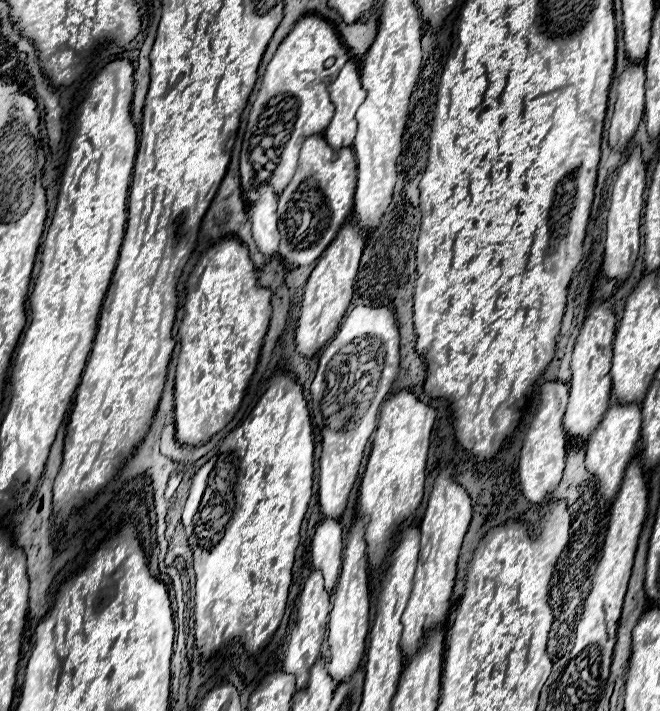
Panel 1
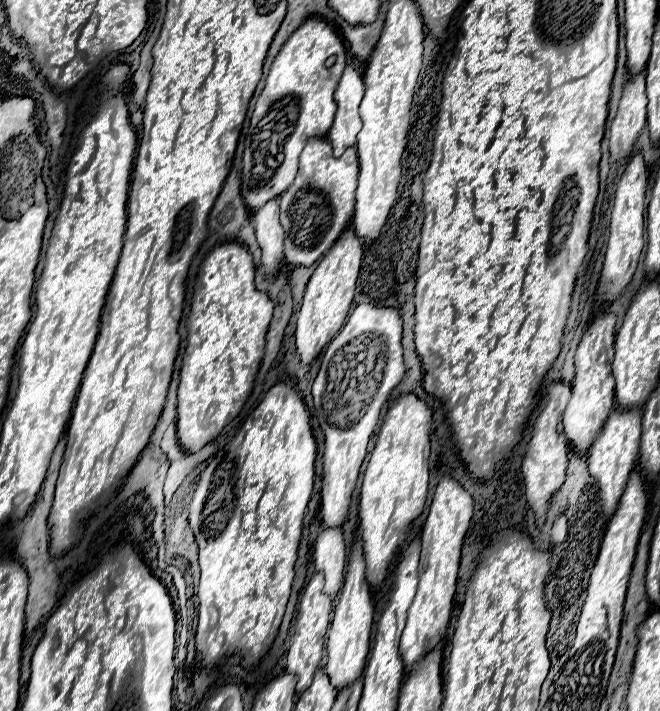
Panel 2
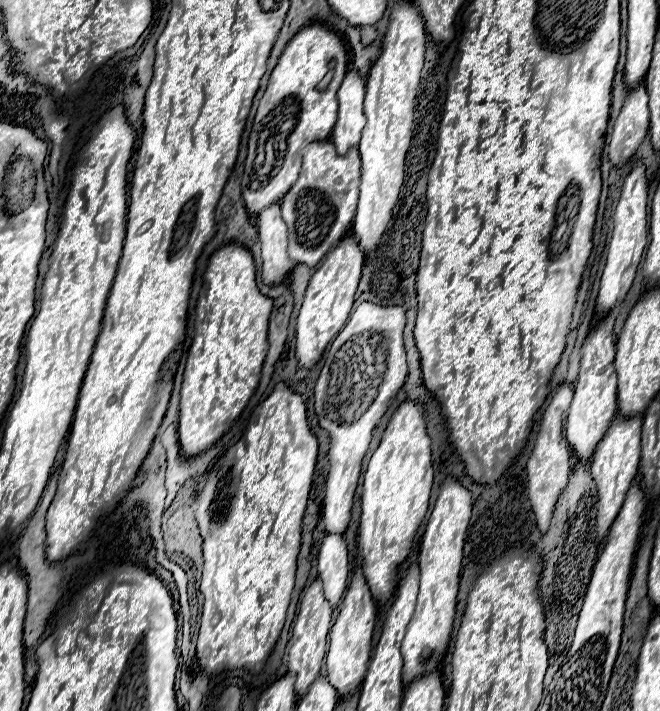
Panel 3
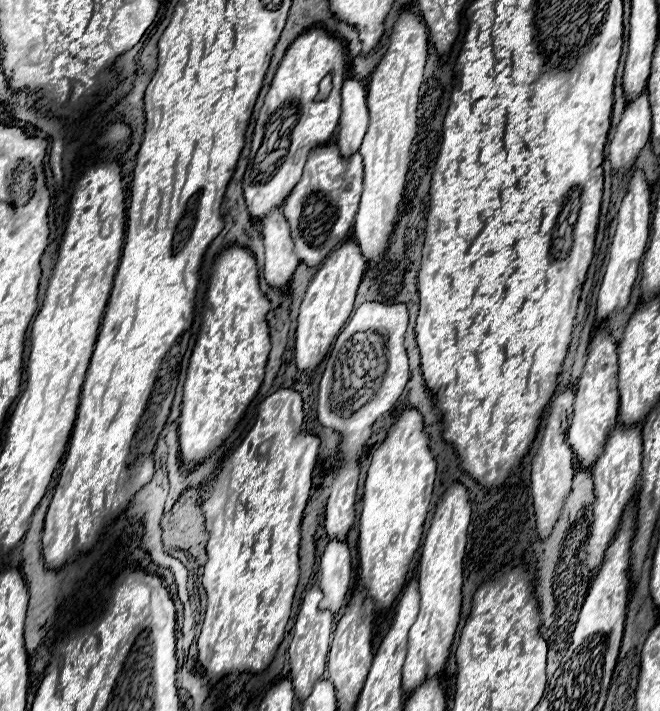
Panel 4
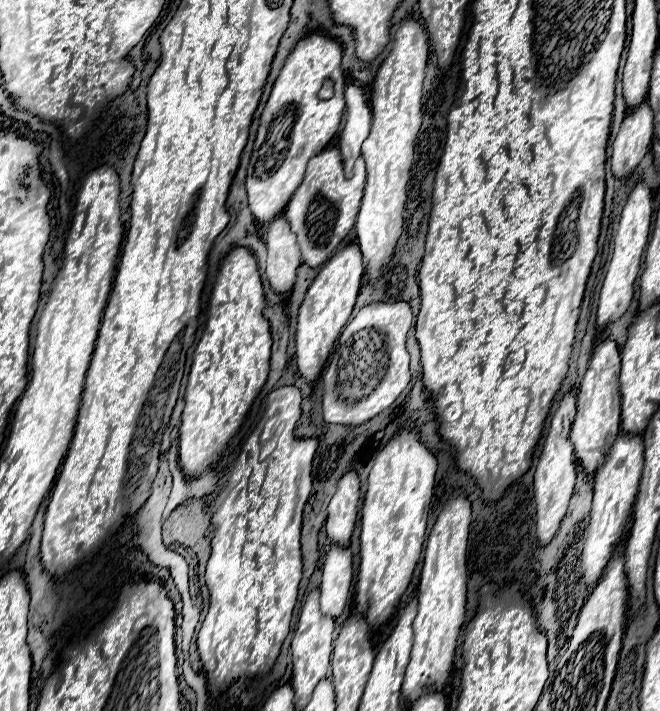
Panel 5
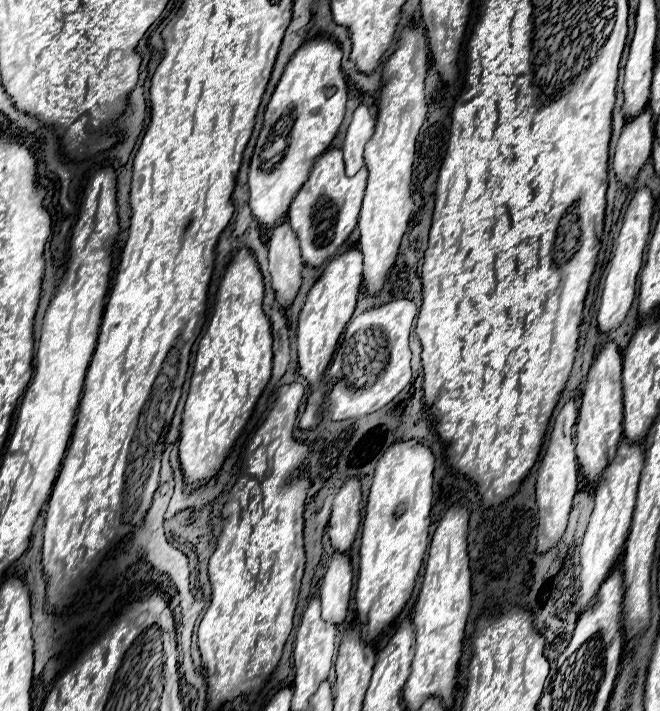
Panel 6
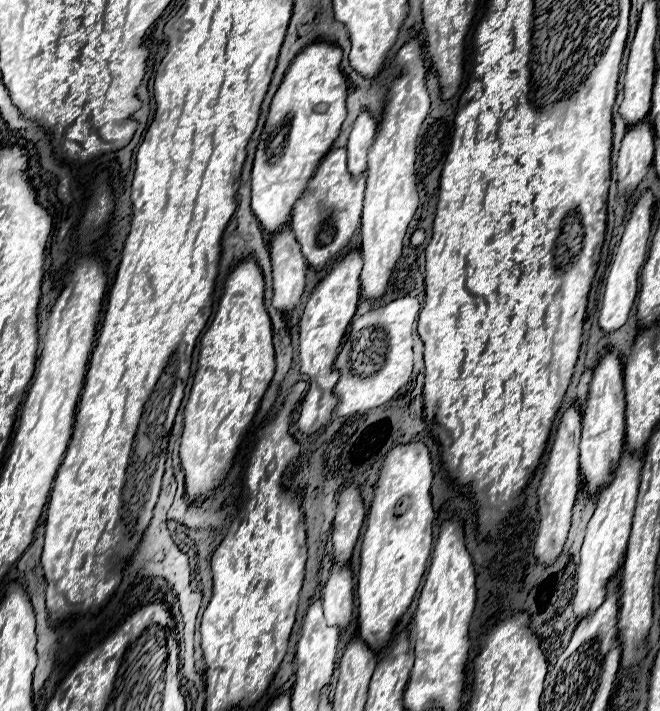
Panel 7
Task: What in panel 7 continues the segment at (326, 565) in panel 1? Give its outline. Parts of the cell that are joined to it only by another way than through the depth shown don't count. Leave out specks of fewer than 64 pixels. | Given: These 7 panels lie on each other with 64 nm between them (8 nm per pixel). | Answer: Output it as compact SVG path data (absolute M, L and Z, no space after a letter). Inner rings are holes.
M334 564L328 582L322 590L322 602L324 602L324 616L328 624L334 624L338 628L346 628L352 616L352 570L348 564L340 566Z

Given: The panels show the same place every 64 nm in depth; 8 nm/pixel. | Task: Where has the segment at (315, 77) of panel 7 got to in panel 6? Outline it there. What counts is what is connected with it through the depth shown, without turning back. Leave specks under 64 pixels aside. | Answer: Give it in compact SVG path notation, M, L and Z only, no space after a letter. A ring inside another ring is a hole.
M316 38L316 40L304 42L294 52L290 62L286 64L284 74L266 106L264 124L262 124L258 144L256 144L256 150L252 156L250 172L248 172L250 208L252 208L254 218L260 224L264 224L266 228L272 228L272 224L280 222L286 216L292 196L296 196L300 184L304 184L304 180L308 178L312 160L328 150L330 142L334 140L334 136L342 124L346 100L348 100L348 86L346 86L344 72L340 68L340 60L342 60L342 50L328 40ZM324 88L336 88L336 94L332 98L326 98ZM284 114L294 116L294 126L288 134L288 150L286 150L284 158L270 172L262 172L258 168L258 154L262 150L272 126Z

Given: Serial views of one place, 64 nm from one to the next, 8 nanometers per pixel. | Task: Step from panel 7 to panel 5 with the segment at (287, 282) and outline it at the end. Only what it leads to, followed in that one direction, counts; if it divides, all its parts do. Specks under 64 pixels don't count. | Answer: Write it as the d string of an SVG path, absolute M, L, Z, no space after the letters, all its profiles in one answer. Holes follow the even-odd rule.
M278 216L266 228L266 276L270 286L280 294L290 294L296 282L296 270L300 266L300 250L296 236L290 232L290 224Z

